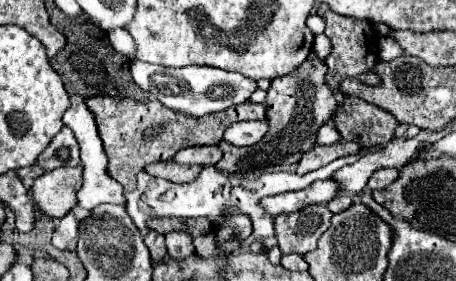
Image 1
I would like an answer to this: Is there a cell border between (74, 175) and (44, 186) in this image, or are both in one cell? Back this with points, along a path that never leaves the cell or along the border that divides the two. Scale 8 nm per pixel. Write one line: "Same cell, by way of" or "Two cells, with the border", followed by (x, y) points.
Same cell, by way of (59, 176)

